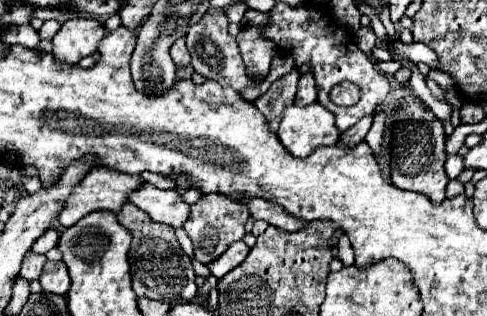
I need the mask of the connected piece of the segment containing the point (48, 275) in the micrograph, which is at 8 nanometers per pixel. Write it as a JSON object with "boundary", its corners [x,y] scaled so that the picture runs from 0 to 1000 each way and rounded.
{"boundary":[[[97,826],[88,845],[88,864],[80,877],[80,896],[84,896],[92,927],[133,934],[142,921],[142,902],[146,902],[133,832],[129,826]]]}

